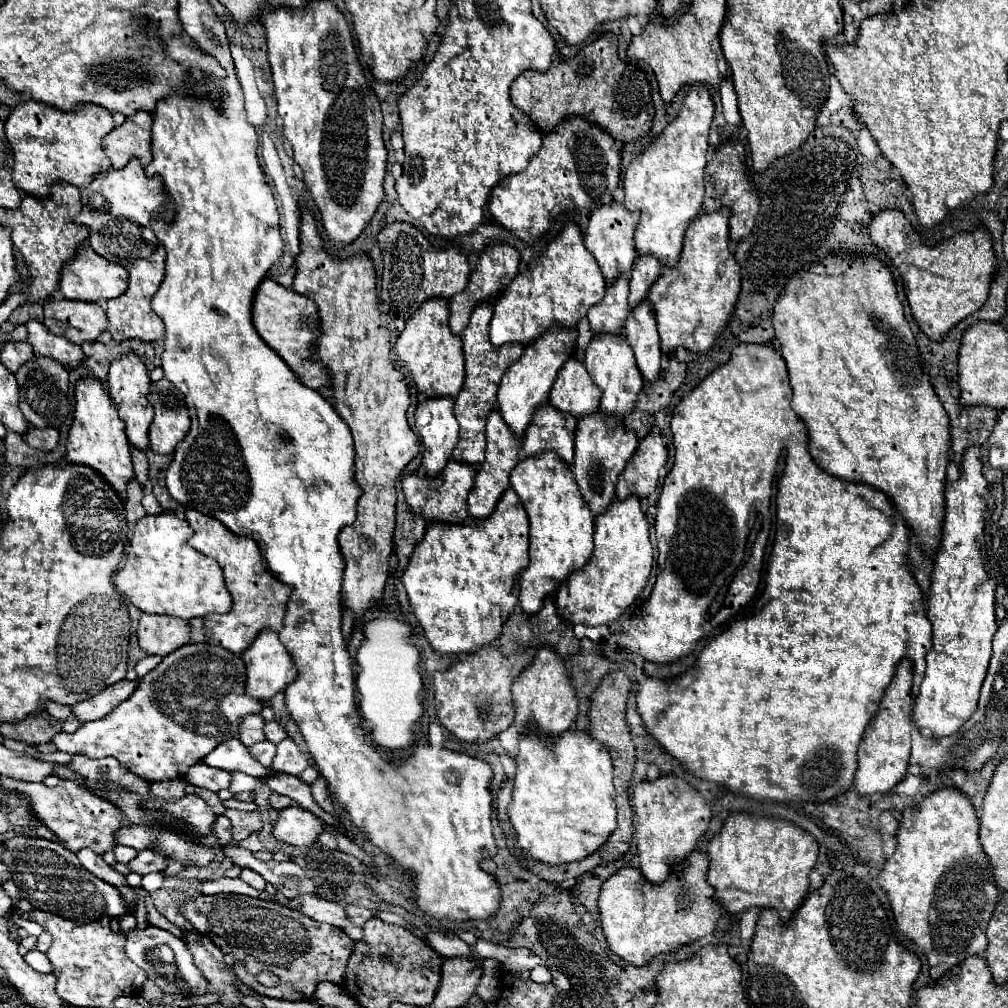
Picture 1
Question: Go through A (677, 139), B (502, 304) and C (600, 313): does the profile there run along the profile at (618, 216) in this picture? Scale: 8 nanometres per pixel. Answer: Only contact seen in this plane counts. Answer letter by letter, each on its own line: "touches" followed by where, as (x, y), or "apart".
A: touches (635, 228)
B: touches (593, 257)
C: touches (617, 279)

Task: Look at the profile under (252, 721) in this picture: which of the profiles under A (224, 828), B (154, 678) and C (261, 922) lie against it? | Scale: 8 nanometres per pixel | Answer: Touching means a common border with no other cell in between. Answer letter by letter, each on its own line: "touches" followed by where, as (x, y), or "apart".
A: apart
B: touches (241, 718)
C: apart

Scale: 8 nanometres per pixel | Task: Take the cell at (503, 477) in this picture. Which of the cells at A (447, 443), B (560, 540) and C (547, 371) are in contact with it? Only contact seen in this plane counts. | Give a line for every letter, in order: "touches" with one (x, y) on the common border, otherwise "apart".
A: apart
B: touches (511, 470)
C: touches (506, 425)

